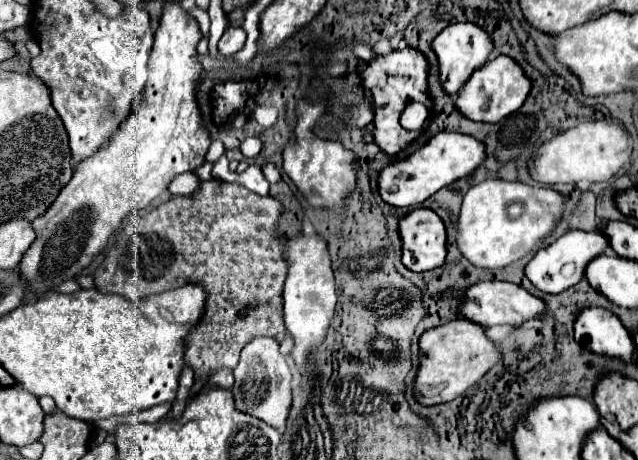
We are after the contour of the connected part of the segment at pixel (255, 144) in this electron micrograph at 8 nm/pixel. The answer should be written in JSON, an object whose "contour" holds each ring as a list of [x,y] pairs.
{"contour":[[[250,137],[250,139],[246,139],[242,145],[240,145],[240,149],[242,149],[242,153],[244,153],[244,157],[256,157],[260,151],[262,151],[262,141],[258,139],[258,137]]]}

